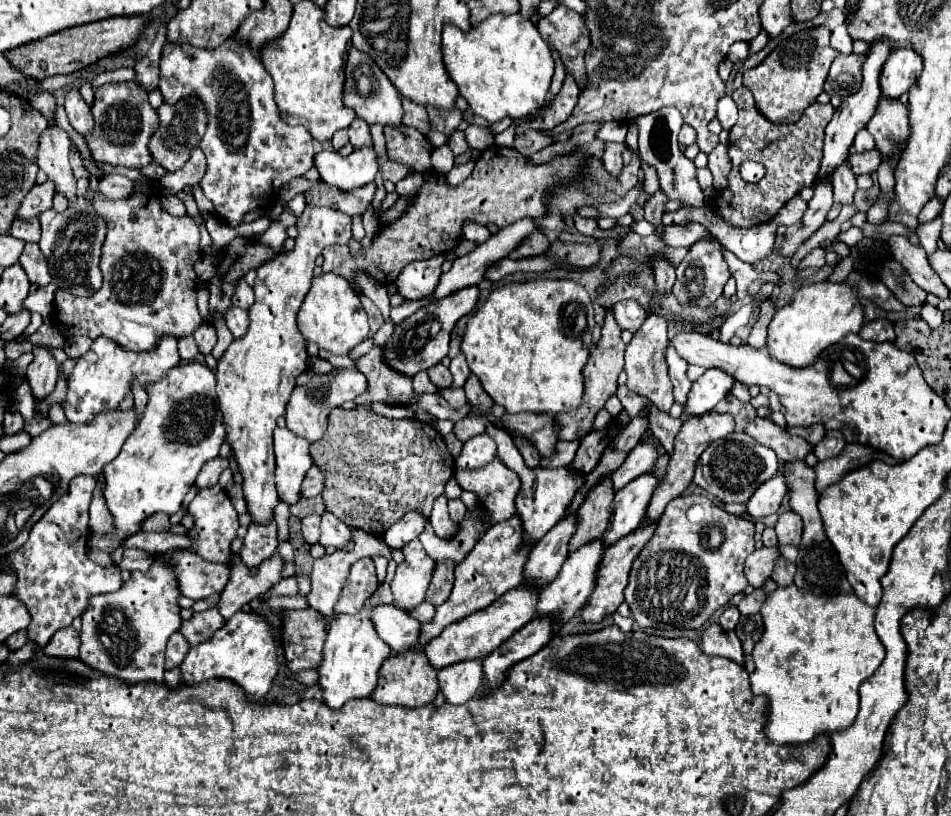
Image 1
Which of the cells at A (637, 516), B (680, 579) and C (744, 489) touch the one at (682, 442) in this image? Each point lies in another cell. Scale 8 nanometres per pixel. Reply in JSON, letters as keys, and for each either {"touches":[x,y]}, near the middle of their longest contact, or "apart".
{"A":{"touches":[650,501]},"B":{"touches":[666,505]},"C":{"touches":[705,449]}}

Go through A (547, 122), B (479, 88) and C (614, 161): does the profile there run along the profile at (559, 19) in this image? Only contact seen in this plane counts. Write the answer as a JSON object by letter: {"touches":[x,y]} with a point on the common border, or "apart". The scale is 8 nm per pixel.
{"A":{"touches":[574,78]},"B":{"touches":[540,34]},"C":"apart"}

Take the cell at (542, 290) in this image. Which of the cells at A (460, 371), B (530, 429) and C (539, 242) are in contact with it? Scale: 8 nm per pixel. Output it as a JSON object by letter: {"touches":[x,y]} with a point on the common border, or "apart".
{"A":{"touches":[466,361]},"B":{"touches":[531,412]},"C":"apart"}

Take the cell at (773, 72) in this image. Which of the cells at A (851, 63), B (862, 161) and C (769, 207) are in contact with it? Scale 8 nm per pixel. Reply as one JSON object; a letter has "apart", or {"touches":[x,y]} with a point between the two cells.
{"A":{"touches":[828,71]},"B":"apart","C":{"touches":[766,117]}}

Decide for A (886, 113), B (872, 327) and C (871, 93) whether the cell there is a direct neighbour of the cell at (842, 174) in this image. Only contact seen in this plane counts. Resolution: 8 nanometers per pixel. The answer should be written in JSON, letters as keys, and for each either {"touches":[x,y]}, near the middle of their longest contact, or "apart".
{"A":"apart","B":"apart","C":{"touches":[835,169]}}

